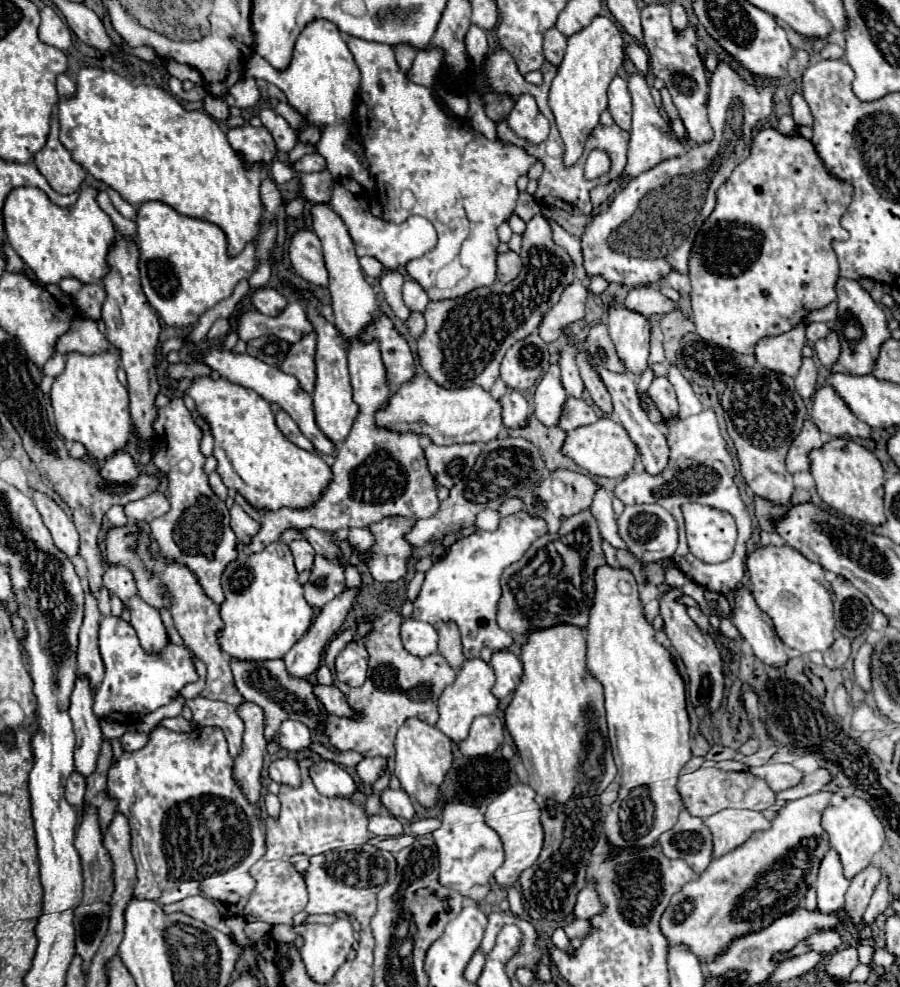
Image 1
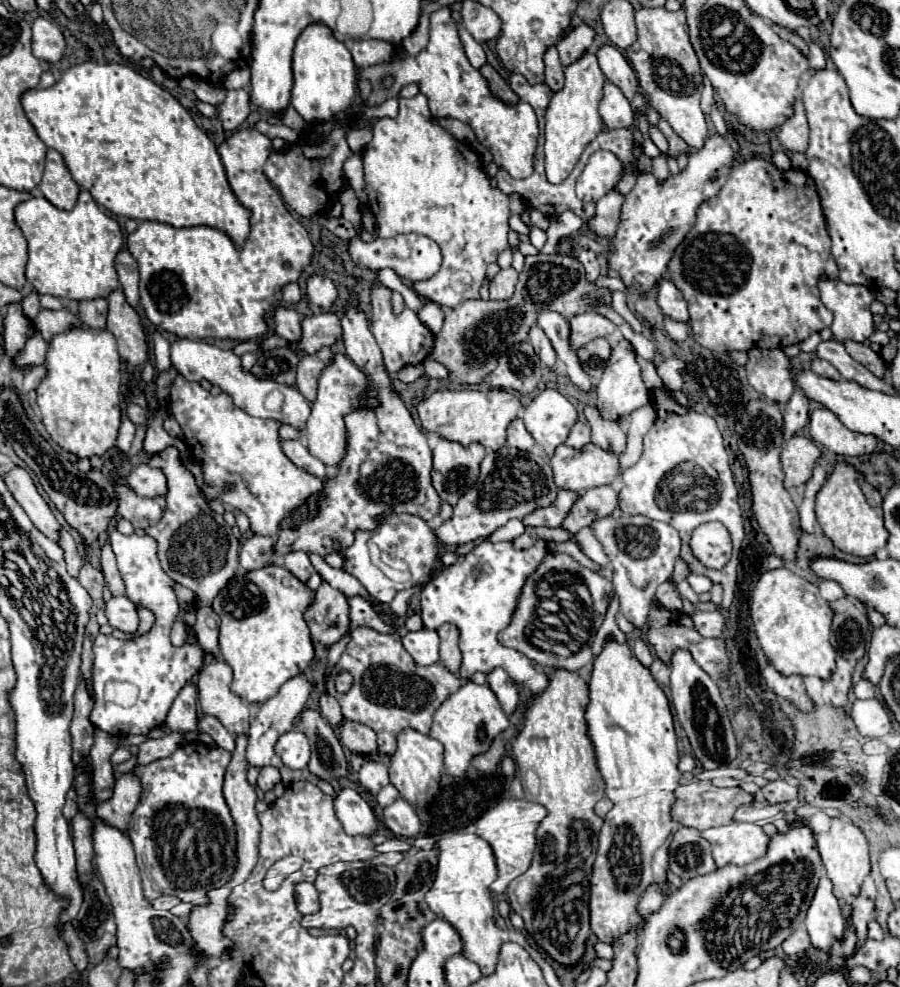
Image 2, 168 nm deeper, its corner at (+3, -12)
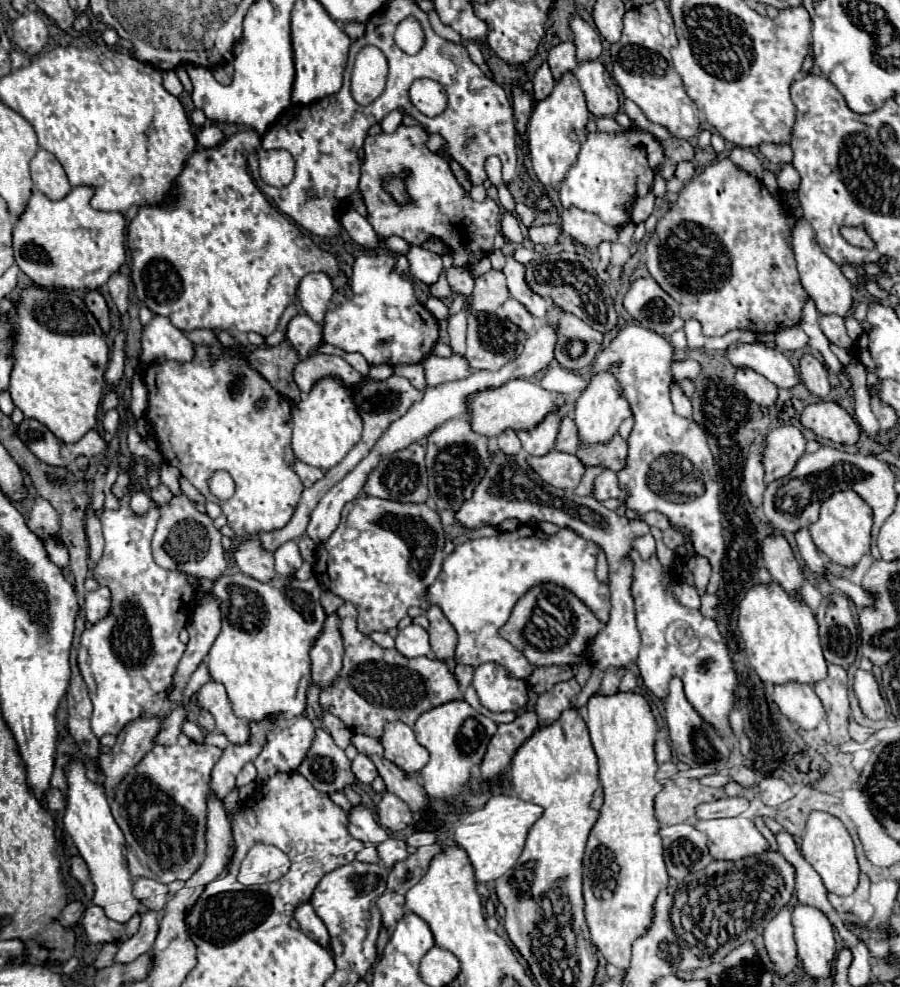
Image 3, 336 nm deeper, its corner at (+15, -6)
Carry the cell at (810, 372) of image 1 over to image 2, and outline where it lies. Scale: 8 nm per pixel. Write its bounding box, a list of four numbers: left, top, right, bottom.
[783,389,809,441]

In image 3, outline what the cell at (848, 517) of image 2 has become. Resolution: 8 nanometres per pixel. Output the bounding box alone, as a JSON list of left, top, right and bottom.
[809,491,873,565]

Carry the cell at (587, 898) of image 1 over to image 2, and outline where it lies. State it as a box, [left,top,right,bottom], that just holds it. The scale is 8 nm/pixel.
[585,641,679,943]

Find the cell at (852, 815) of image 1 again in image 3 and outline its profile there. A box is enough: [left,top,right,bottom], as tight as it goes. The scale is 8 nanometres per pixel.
[801,811,859,895]

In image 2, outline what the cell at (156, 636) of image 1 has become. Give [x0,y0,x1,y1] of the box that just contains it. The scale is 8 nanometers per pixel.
[105,595,139,633]

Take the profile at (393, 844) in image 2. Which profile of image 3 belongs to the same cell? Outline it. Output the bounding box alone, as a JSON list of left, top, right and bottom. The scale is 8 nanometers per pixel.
[377,837,409,867]

